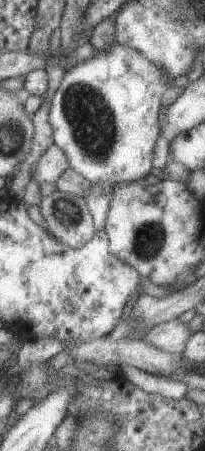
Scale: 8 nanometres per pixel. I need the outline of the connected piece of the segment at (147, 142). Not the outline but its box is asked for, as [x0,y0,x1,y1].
[51,41,175,189]

